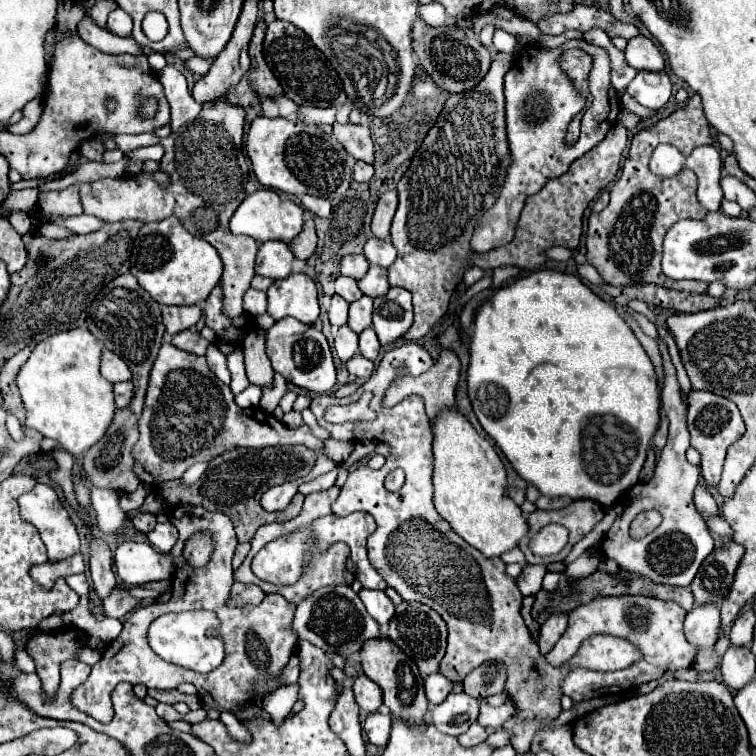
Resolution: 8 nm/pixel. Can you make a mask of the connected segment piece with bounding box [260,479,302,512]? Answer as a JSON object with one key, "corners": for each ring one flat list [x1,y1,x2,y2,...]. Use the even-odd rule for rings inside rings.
{"corners":[[296,479,292,480,292,482,284,482,284,484,274,486,274,488,270,488,268,492,264,492,264,496,262,496,262,500,260,500,260,502,262,502,262,508,268,510,268,512,284,510,298,492,298,487,302,484,300,480,301,479]]}

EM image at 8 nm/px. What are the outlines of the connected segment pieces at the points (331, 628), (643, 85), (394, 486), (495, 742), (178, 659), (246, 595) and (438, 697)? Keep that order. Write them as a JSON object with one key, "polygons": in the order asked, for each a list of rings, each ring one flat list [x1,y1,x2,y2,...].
{"polygons":[[[350,586,320,588,308,596,294,614,292,630,298,634,298,640,310,640,328,654,350,656,362,648,362,642,368,638,378,638,378,624,364,610,360,596]],[[640,70,636,78,628,84,626,92,642,106,650,110,662,108,672,96,672,82,664,72,644,72]],[[392,470,388,476,386,476,386,489,391,492,395,492,404,486,404,470]],[[496,730,496,732,490,734,490,738,486,740,486,744,490,744,492,748,506,746,506,744,510,744,510,732,506,732,506,730]],[[180,612,180,614,164,614,158,620,152,622,148,640,152,650,178,666,196,670,196,672,210,672,218,668,224,660,224,644,218,638,206,636,208,628,214,628,218,620,214,618,212,612]],[[234,582,228,604,230,606,258,605,264,596,265,593,254,584]],[[440,672,430,674,424,680,424,690,426,690,426,698,428,698,430,704,444,702,444,698,450,694,450,688,452,688,452,682,446,676,442,676]]]}

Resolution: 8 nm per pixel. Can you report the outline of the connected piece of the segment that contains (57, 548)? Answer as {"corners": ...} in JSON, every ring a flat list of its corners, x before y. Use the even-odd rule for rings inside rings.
{"corners":[[36,484,30,492,26,492,18,498,18,504,20,504,20,516,24,518,24,522,30,522,38,528,38,532,46,544,50,562,58,562,58,560,70,558,72,554,80,552,80,538,78,538,76,526,70,520,62,502,58,500,58,494,54,492,54,488,50,488,48,484]]}

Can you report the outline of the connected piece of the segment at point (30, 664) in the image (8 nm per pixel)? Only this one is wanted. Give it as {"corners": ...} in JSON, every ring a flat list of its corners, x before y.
{"corners":[[18,649,16,651,14,664,21,672,35,673,36,671,35,663,25,649]]}

